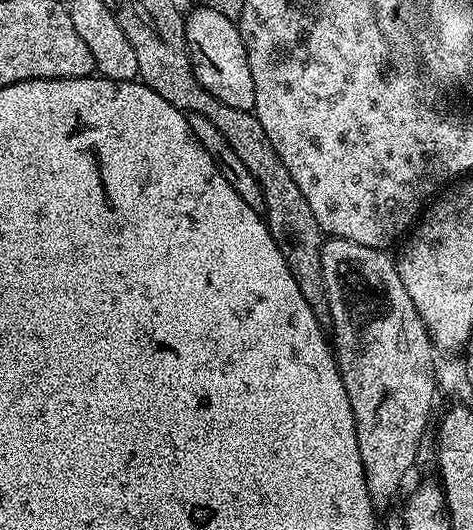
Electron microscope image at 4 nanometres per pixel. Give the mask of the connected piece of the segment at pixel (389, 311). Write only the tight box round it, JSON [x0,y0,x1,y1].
[322,237,436,511]

